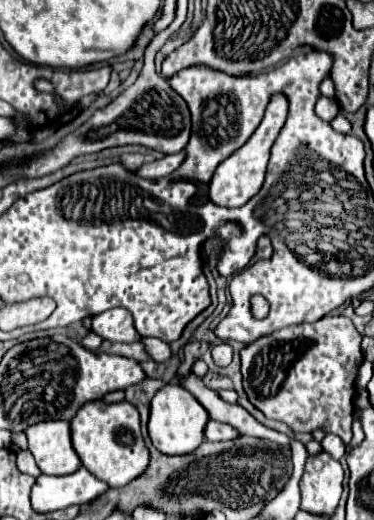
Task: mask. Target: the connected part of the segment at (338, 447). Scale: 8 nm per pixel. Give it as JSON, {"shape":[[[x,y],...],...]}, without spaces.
{"shape":[[[326,434],[320,444],[322,444],[322,448],[324,448],[326,452],[330,452],[332,458],[336,458],[336,460],[340,460],[340,458],[344,456],[344,452],[346,452],[346,444],[344,444],[338,436],[334,436],[334,434]]]}

